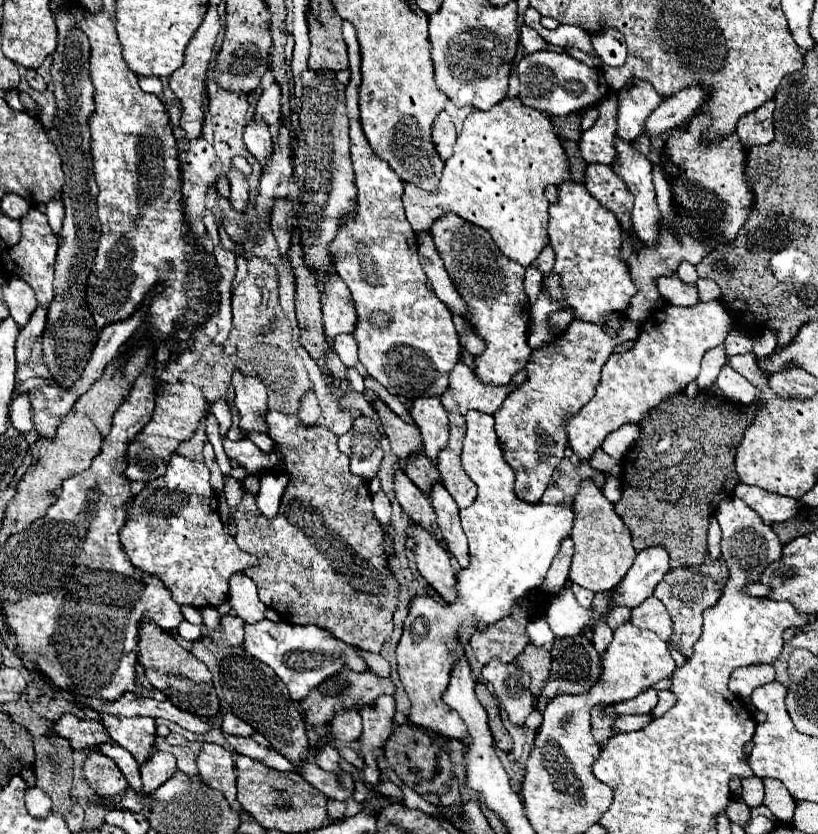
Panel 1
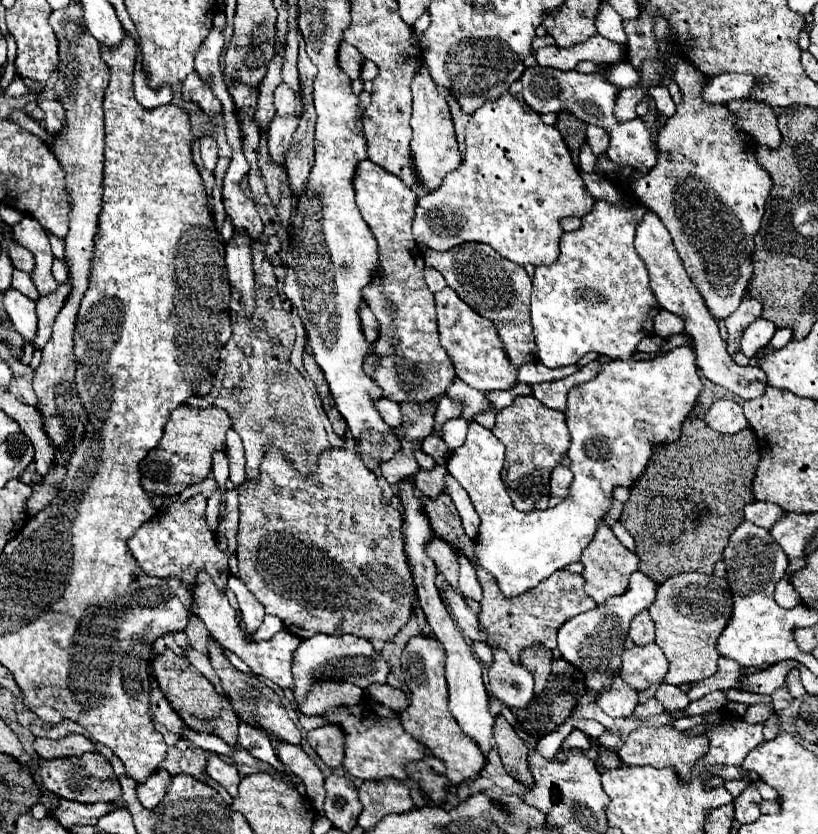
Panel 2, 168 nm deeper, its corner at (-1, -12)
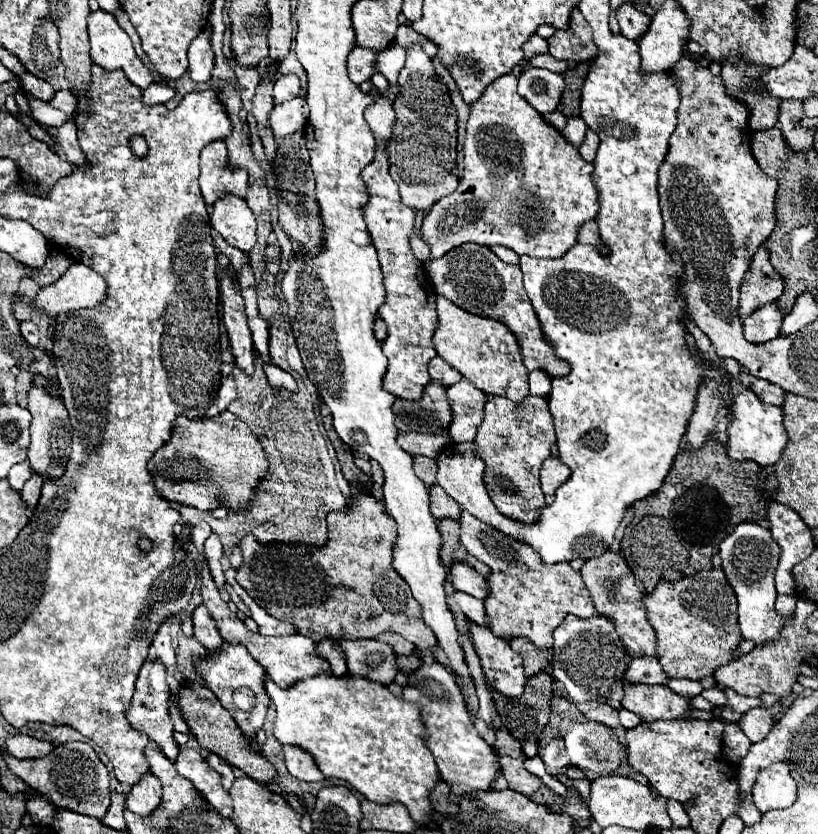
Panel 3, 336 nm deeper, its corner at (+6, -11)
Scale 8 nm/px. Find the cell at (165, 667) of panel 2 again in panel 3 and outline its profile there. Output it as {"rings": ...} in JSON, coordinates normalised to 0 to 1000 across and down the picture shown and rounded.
{"rings":[[[232,819],[232,821],[222,824],[220,833],[218,833],[218,843],[222,848],[225,862],[232,869],[237,884],[252,900],[257,900],[257,903],[271,908],[276,915],[296,922],[303,932],[308,932],[311,936],[315,936],[320,941],[330,941],[337,936],[340,924],[335,922],[335,917],[311,896],[311,891],[303,884],[298,884],[298,879],[289,869],[289,865],[284,862],[284,857],[269,845],[264,833],[254,824],[249,824],[244,819]]]}

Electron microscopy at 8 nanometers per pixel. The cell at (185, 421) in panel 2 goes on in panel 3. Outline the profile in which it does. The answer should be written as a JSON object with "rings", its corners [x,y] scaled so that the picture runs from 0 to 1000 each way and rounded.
{"rings":[[[271,493],[267,500],[259,500],[259,502],[232,505],[227,500],[220,500],[215,505],[210,526],[191,541],[191,546],[181,555],[181,565],[186,567],[191,586],[208,603],[222,603],[247,613],[279,608],[281,613],[293,615],[293,613],[301,613],[303,606],[308,606],[308,598],[313,594],[318,577],[328,572],[328,553],[325,553],[323,538],[318,536],[318,529],[303,514],[303,510],[293,505],[289,498],[284,498],[281,493]]]}

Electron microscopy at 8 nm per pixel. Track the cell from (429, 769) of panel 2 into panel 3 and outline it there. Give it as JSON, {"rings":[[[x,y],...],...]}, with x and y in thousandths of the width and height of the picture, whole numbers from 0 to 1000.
{"rings":[[[538,936],[531,944],[531,948],[528,948],[528,965],[540,977],[557,977],[560,975],[560,965],[550,965],[548,953],[550,953],[550,941],[545,941],[543,936]]]}

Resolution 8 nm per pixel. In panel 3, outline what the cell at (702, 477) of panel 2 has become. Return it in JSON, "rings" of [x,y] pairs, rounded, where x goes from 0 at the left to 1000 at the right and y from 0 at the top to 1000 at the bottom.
{"rings":[[[866,526],[861,536],[851,543],[829,543],[826,555],[797,598],[775,603],[775,622],[765,632],[765,641],[758,651],[760,665],[775,689],[785,697],[787,711],[797,711],[800,704],[812,697],[829,697],[844,692],[853,685],[870,682],[870,668],[878,663],[880,649],[885,649],[902,627],[907,625],[929,625],[936,622],[936,598],[929,589],[929,565],[932,560],[919,553],[895,553],[890,550],[885,534]]]}

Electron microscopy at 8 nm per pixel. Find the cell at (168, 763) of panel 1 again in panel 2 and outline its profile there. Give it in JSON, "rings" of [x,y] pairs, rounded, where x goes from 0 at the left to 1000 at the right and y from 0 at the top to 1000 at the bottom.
{"rings":[[[192,923],[175,940],[167,942],[167,954],[177,969],[189,969],[207,945],[209,945],[209,928],[204,923]]]}

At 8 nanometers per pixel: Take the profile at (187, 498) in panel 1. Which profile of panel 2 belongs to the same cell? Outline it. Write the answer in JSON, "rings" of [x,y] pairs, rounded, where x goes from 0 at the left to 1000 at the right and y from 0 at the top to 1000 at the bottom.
{"rings":[[[241,592],[229,602],[219,602],[211,595],[199,595],[199,602],[207,602],[207,607],[194,609],[194,614],[182,626],[177,626],[165,638],[163,645],[155,647],[155,655],[165,667],[167,676],[175,681],[180,691],[192,691],[192,693],[214,691],[216,695],[221,695],[224,703],[231,705],[231,710],[238,707],[241,688],[251,683],[260,693],[268,710],[275,712],[282,683],[278,664],[270,662],[265,655],[265,640],[253,628],[251,619],[253,597],[248,592]]]}

